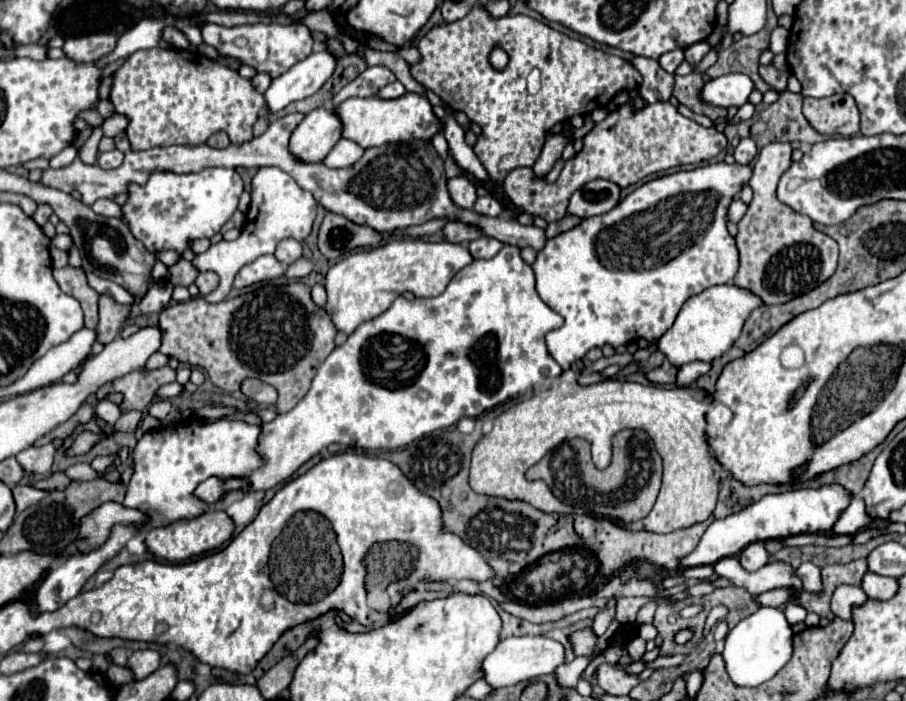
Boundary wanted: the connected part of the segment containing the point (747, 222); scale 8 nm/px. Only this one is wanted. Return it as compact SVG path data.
M769 143L761 149L749 181L753 201L749 203L743 219L737 223L739 233L735 239L741 265L733 283L755 293L765 305L787 303L793 297L815 289L837 269L839 247L835 239L817 231L807 215L793 211L775 195L779 177L791 165L791 151L789 143Z

